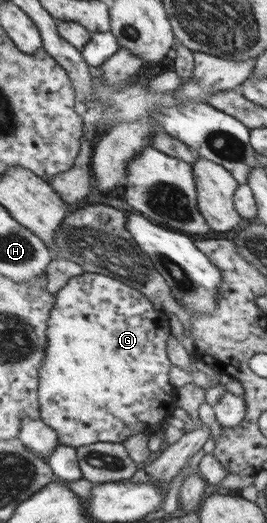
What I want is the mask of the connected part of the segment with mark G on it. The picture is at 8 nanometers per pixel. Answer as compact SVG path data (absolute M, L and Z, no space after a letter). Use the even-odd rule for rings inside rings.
M101 273L72 277L55 295L57 312L53 312L53 328L49 328L53 344L48 344L49 364L41 376L45 412L40 412L40 418L55 430L59 443L75 449L95 442L123 443L139 432L160 428L178 407L177 389L169 383L172 363L166 349L172 331L168 316L139 290Z

